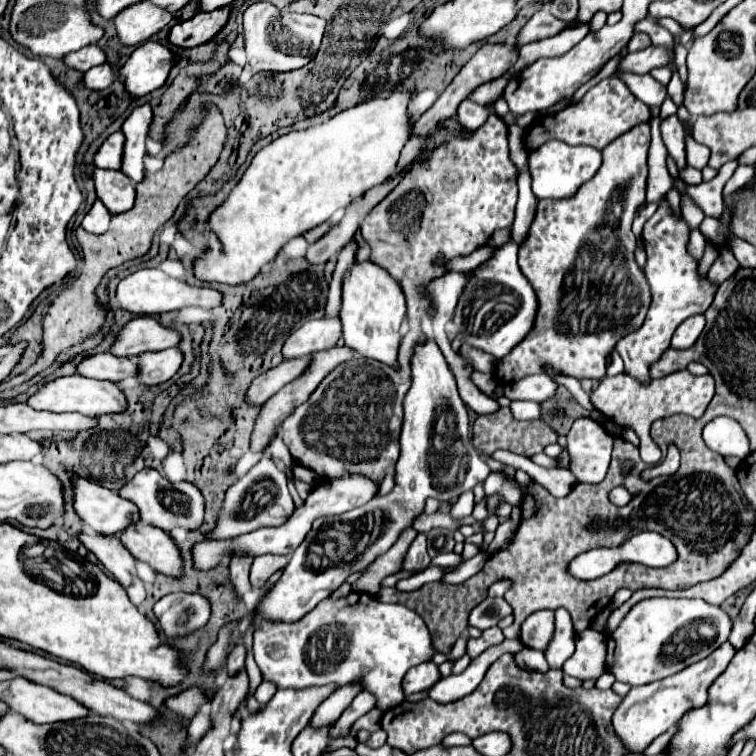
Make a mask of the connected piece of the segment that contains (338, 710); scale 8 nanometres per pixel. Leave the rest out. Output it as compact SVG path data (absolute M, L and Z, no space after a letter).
M349 683L345 687L341 687L337 693L333 693L329 699L325 699L321 703L321 707L315 711L313 719L311 719L311 727L321 727L325 723L331 723L335 719L341 717L341 713L351 705L351 701L363 691L361 683Z

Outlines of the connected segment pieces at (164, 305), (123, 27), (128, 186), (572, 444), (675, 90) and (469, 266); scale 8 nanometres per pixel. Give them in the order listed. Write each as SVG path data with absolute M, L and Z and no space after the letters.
M139 269L119 283L117 299L121 307L125 307L135 315L163 315L163 313L179 311L183 307L203 307L203 309L219 307L223 301L223 293L211 287L193 287L187 285L185 281L171 279L161 269Z
M145 1L137 7L127 7L127 11L121 11L121 15L113 19L113 23L123 45L139 45L167 27L173 17L173 13L153 5L151 1Z
M95 169L93 181L97 187L97 197L113 215L125 213L135 205L135 185L121 171Z
M577 419L567 435L571 473L579 483L601 483L609 469L613 439L593 419Z
M669 63L669 67L673 67L673 79L671 79L669 87L667 87L667 93L669 93L669 97L673 99L673 103L675 103L677 107L681 107L681 103L683 103L683 81L681 81L679 75L677 75L675 63Z
M483 246L465 257L452 259L446 265L448 272L468 272L488 261L494 253L494 247Z

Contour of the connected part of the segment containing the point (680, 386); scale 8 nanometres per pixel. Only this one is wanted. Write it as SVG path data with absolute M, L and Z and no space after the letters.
M685 369L685 371L675 371L675 373L661 377L661 379L651 379L651 383L647 383L647 385L641 385L635 379L629 379L629 375L621 373L615 377L603 377L591 393L591 403L599 413L603 413L615 425L625 427L625 429L633 429L639 437L641 459L645 463L655 465L661 459L661 449L657 447L657 443L649 435L653 421L665 419L671 415L679 415L679 413L689 415L693 419L701 419L709 401L713 399L713 393L715 393L715 383L713 383L713 377L709 373L697 377Z

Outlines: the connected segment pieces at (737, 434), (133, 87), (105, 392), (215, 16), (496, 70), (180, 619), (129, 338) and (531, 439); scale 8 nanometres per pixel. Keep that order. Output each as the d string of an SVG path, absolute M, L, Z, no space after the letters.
M717 417L703 429L703 439L709 449L723 457L745 459L749 451L749 439L741 425L729 417Z
M147 41L133 51L129 61L121 67L119 75L123 77L125 89L131 95L143 97L163 87L171 67L177 61L179 61L179 55L173 53L169 47Z
M71 375L71 377L59 377L47 385L43 385L29 401L29 407L33 409L45 409L53 413L67 413L67 411L77 411L89 417L101 417L101 415L111 415L111 413L125 413L127 411L127 397L115 383L105 383L105 381L95 381L83 375Z
M225 5L225 7L209 11L209 13L201 11L193 19L173 25L173 29L169 33L169 41L181 49L203 45L203 43L211 41L227 25L229 13L231 13L231 5Z
M495 43L495 45L483 45L465 65L463 65L463 69L457 73L457 77L451 81L451 85L441 93L441 97L435 101L435 105L427 111L427 113L423 113L421 117L419 117L419 121L415 121L415 125L413 125L413 133L417 135L425 135L427 131L431 131L435 125L437 125L437 121L441 121L441 119L449 119L449 117L453 117L455 113L457 113L457 107L459 107L459 103L461 101L465 101L479 85L483 85L483 83L489 83L489 81L493 81L493 79L497 79L497 77L501 77L503 73L507 73L511 67L513 67L513 63L517 61L517 49L515 49L515 45L509 45L509 43Z
M171 593L155 603L155 615L167 637L185 637L209 621L209 601L193 593Z
M135 317L119 333L111 353L117 357L137 357L147 351L161 351L177 347L181 343L181 333L161 325L153 317Z
M497 409L491 415L479 415L473 423L473 447L477 447L479 453L489 455L493 449L507 449L519 455L533 455L543 451L547 445L557 442L558 434L553 431L545 421L533 419L533 421L513 421L509 423L509 415L501 413L501 409Z

